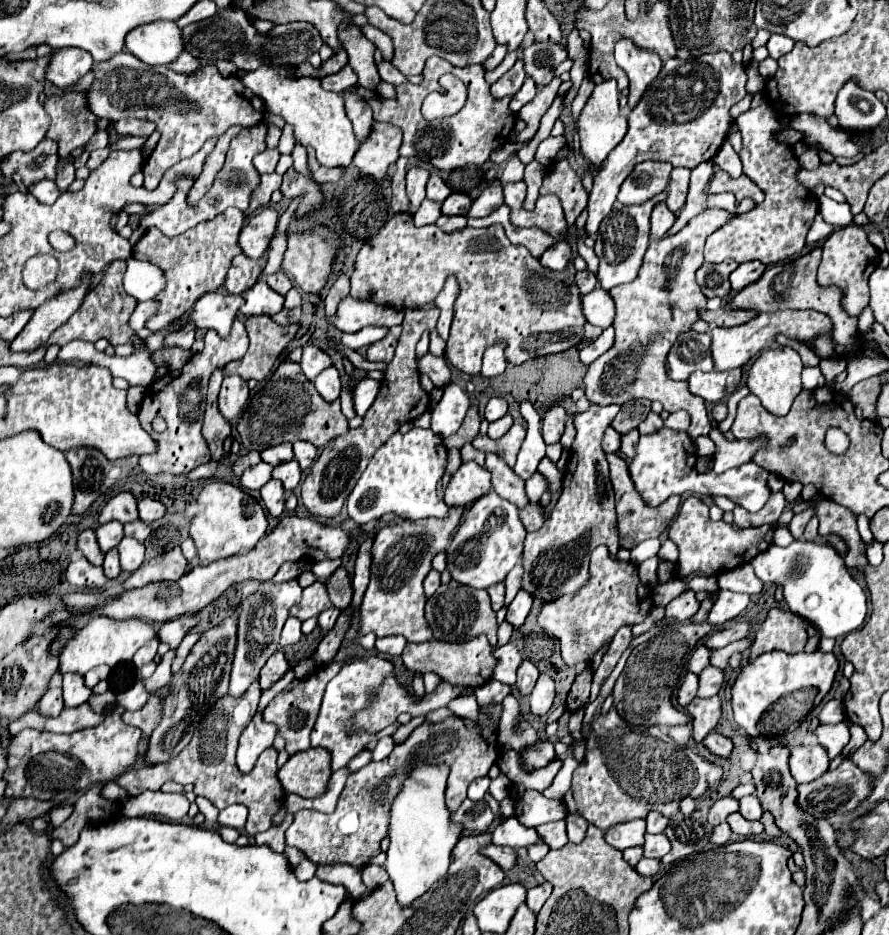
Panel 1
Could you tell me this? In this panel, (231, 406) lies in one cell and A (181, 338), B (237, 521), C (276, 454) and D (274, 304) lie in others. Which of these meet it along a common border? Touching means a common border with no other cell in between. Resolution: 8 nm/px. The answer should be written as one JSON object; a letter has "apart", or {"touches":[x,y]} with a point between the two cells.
{"A":"apart","B":"apart","C":"apart","D":"apart"}

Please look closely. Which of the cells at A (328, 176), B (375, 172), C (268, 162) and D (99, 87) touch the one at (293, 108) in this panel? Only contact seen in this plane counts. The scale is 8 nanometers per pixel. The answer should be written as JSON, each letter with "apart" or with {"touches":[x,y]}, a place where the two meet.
{"A":{"touches":[318,160]},"B":{"touches":[355,154]},"C":"apart","D":{"touches":[254,93]}}

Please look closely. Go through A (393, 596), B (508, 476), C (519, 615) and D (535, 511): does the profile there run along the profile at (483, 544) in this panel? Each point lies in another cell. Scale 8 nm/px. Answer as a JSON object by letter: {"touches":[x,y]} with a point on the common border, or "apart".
{"A":{"touches":[456,529]},"B":{"touches":[506,499]},"C":"apart","D":{"touches":[521,521]}}

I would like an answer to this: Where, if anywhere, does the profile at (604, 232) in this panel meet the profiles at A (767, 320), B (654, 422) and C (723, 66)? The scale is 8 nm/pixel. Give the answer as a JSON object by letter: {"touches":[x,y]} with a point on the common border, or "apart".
{"A":"apart","B":"apart","C":{"touches":[600,222]}}

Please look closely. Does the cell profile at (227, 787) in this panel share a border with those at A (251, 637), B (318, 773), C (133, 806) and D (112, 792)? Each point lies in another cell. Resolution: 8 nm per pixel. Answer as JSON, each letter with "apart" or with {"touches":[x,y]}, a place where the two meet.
{"A":{"touches":[244,692]},"B":{"touches":[279,781]},"C":{"touches":[143,792]},"D":{"touches":[122,787]}}

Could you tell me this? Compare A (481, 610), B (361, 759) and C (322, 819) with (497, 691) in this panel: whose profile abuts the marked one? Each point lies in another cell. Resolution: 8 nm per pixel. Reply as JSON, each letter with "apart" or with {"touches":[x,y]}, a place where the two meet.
{"A":"apart","B":"apart","C":{"touches":[490,703]}}

